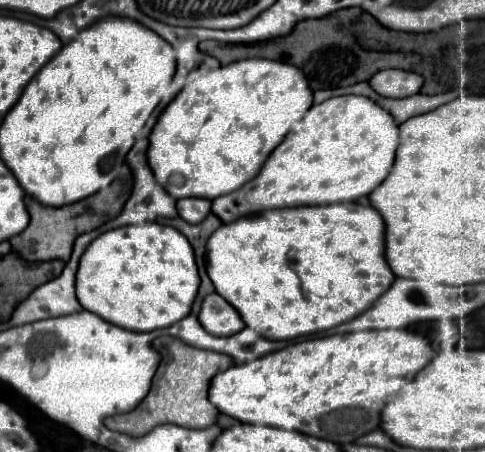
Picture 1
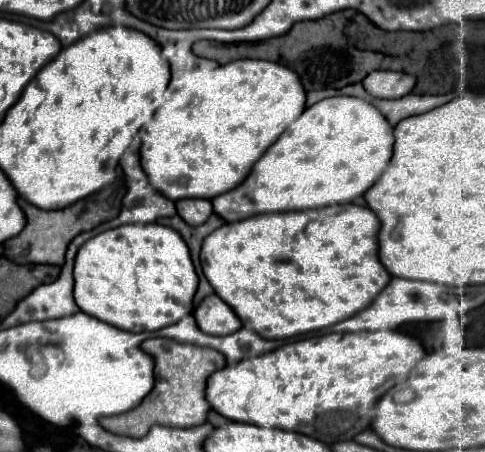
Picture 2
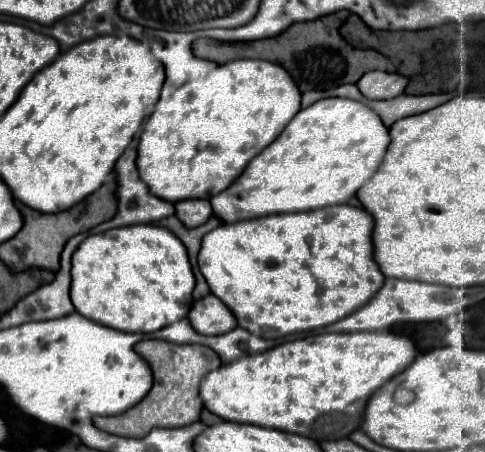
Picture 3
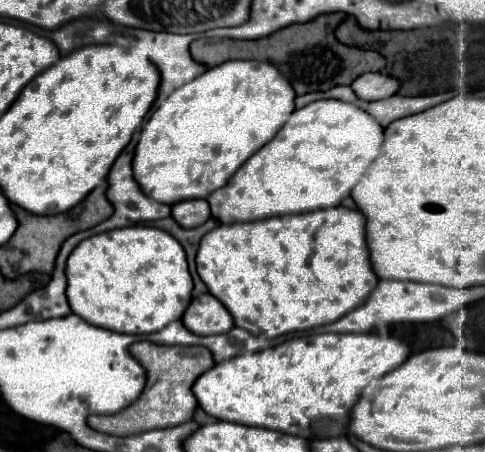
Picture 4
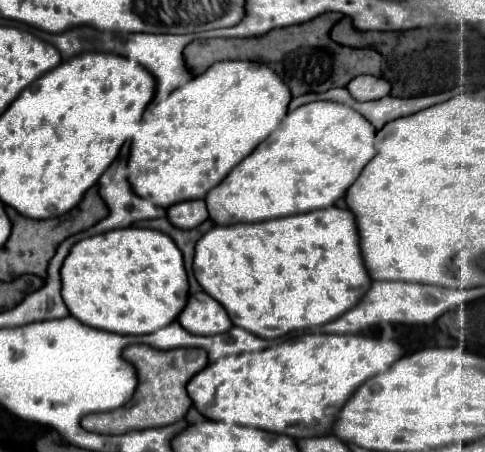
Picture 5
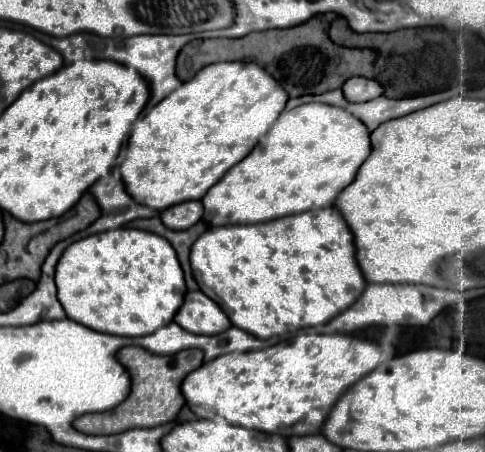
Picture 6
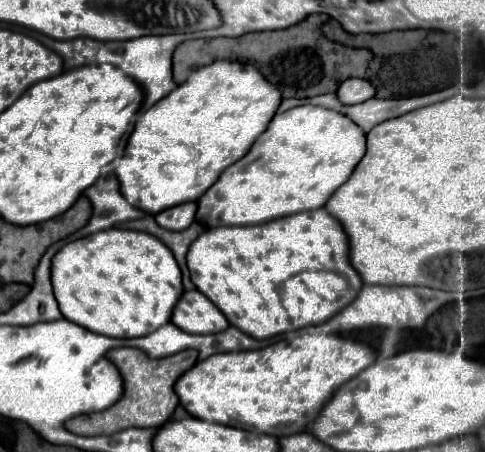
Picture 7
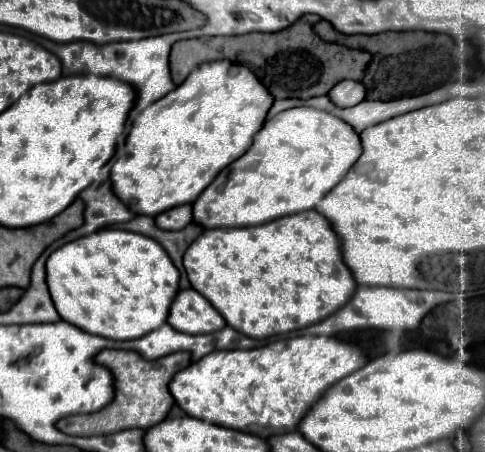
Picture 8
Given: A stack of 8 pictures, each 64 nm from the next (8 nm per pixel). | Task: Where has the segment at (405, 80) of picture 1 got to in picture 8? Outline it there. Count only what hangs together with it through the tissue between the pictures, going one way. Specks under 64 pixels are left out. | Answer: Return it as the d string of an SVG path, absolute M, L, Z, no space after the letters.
M342 80L338 82L330 94L328 94L336 104L340 104L342 108L348 106L356 106L358 102L362 102L366 98L366 86L362 82L356 80Z

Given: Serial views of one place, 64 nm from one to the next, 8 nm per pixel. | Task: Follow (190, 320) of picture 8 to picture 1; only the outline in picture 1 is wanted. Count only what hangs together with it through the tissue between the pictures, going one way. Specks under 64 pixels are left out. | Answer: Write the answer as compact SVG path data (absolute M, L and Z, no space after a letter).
M208 294L204 298L198 320L214 336L232 336L244 328L240 314L220 294Z

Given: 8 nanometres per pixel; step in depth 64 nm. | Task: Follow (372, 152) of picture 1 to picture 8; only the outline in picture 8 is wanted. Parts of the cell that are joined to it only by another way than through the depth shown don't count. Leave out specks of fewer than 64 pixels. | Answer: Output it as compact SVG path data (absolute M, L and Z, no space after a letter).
M290 108L274 118L266 120L262 130L254 136L252 146L240 160L232 162L224 168L216 180L198 196L192 204L194 222L204 228L222 228L222 226L256 226L280 216L312 210L342 178L348 174L352 164L362 154L362 140L358 132L346 124L344 120L336 118L330 112L318 108Z

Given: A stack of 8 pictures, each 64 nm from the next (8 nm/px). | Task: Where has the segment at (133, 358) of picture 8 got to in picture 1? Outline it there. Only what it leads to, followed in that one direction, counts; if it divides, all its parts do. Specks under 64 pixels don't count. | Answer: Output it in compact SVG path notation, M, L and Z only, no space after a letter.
M160 336L154 340L154 348L162 354L162 362L152 378L152 388L140 406L128 414L116 414L106 418L106 426L116 432L130 436L144 436L154 426L160 424L178 424L184 428L208 428L218 422L218 408L208 400L210 380L220 372L220 368L230 368L234 360L226 354L194 348L174 336Z

